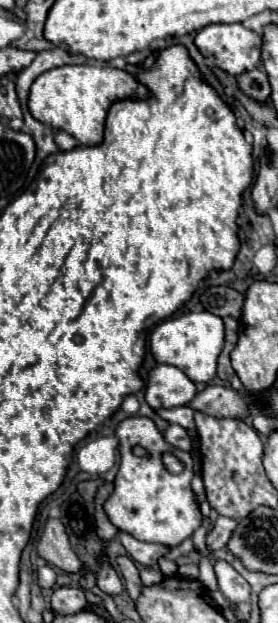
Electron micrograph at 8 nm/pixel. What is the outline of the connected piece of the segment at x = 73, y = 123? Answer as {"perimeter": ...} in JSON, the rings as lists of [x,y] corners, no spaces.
{"perimeter":[[[71,64],[43,72],[29,88],[29,112],[39,122],[65,130],[83,146],[97,146],[103,140],[103,128],[107,110],[115,100],[123,98],[145,98],[147,88],[135,80],[133,74],[111,68],[111,66],[91,66],[91,64]]]}

